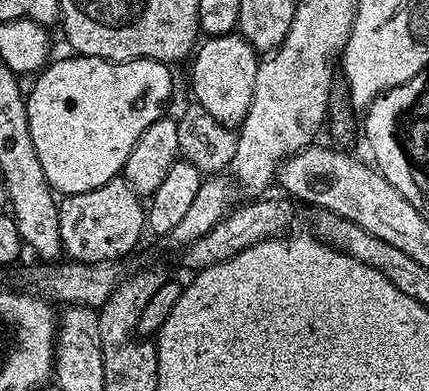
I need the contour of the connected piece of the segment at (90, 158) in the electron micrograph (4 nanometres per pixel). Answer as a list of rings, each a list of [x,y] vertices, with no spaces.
[[[79,54],[55,60],[33,79],[37,80],[26,96],[30,138],[34,138],[34,150],[38,150],[38,162],[42,162],[48,185],[57,193],[73,196],[106,186],[123,173],[126,158],[130,158],[134,142],[142,138],[142,130],[165,115],[164,107],[172,96],[173,69],[161,60],[103,60]]]

